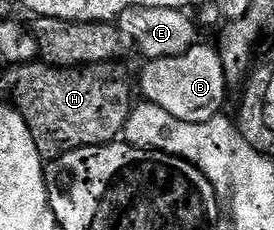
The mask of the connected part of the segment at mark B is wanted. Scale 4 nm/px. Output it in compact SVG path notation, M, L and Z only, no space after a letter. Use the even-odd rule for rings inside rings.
M196 42L177 57L163 57L150 60L145 64L139 80L139 92L148 103L159 106L171 114L171 118L179 118L179 122L195 122L202 124L211 118L222 115L225 104L225 71L221 55L212 43Z

